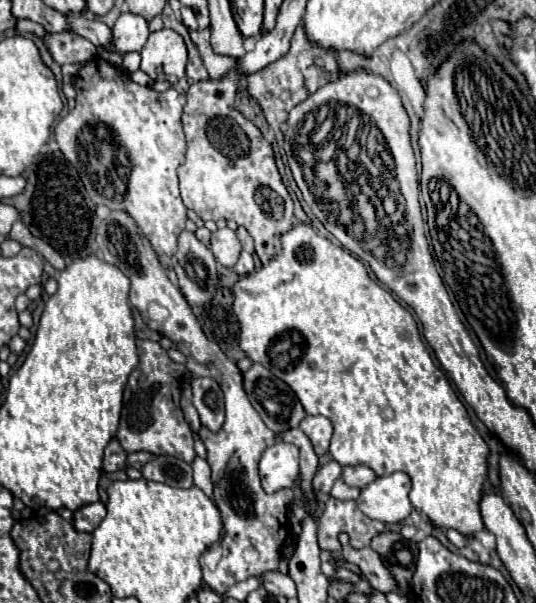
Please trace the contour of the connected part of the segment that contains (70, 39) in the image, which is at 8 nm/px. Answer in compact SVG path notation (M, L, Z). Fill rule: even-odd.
M71 32L49 34L45 44L59 64L89 62L89 60L97 58L97 48L89 40L83 40L81 36L75 36Z

